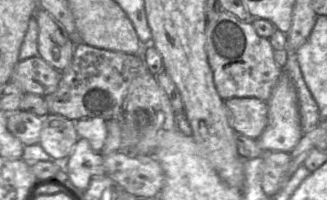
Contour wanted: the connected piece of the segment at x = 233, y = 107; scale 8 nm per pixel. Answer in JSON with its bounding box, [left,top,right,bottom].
[224,97,268,139]

